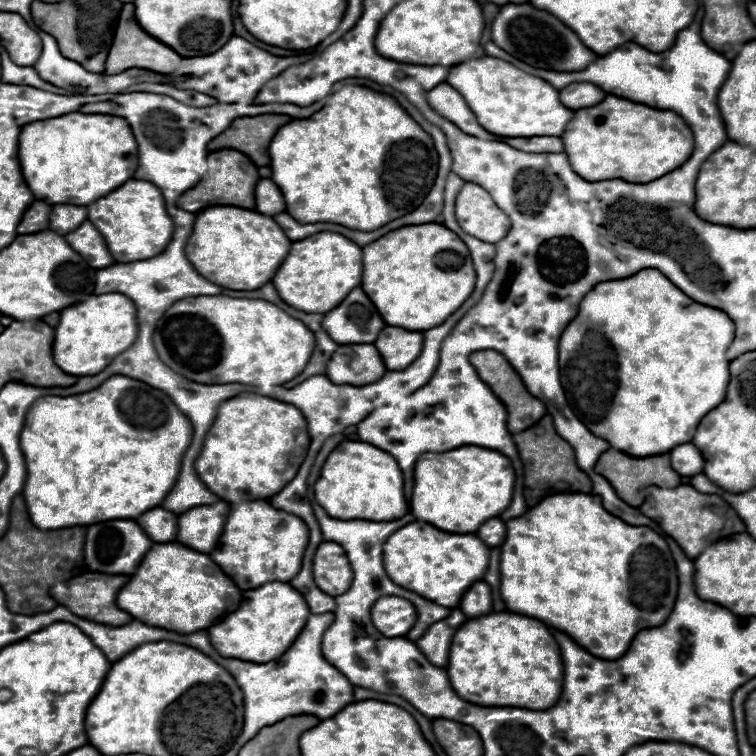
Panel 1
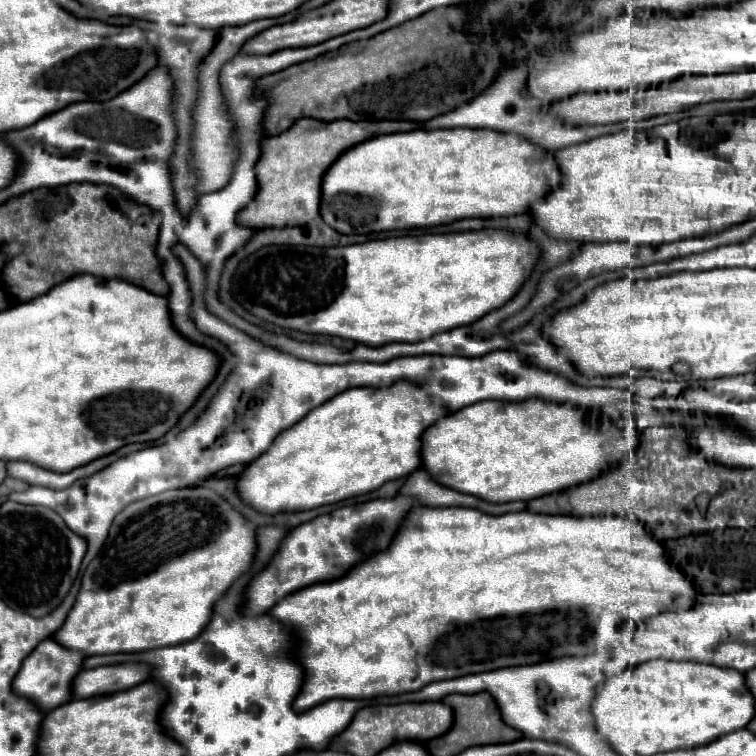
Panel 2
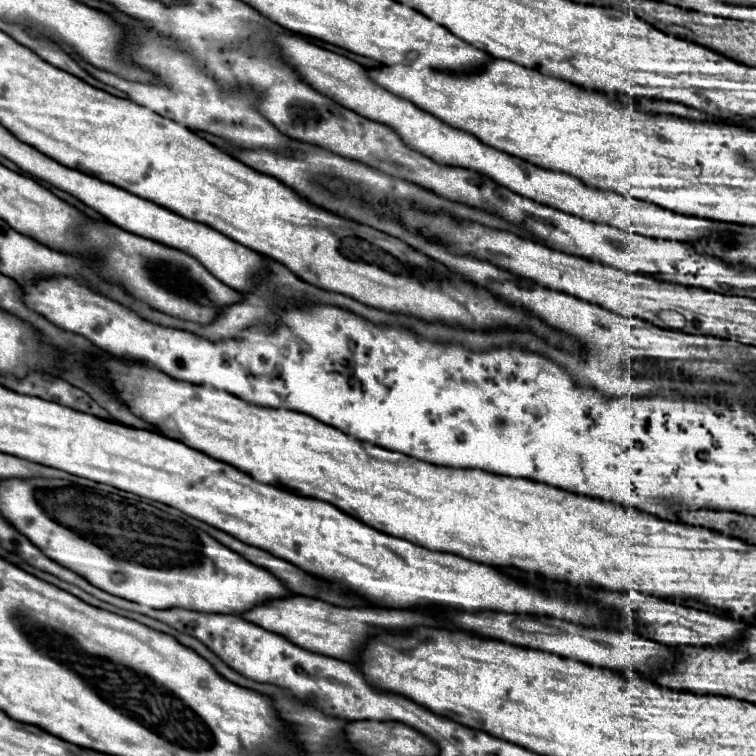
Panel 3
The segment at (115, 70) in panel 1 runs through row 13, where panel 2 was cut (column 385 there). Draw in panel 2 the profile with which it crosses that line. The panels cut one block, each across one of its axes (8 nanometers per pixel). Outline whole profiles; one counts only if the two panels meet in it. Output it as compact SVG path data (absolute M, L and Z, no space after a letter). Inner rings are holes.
M312 118L296 120L286 132L264 138L260 142L260 158L254 166L258 190L252 204L238 212L238 224L248 226L252 230L306 226L310 220L318 216L322 174L344 150L380 134L392 134L414 128L416 122L320 122Z

